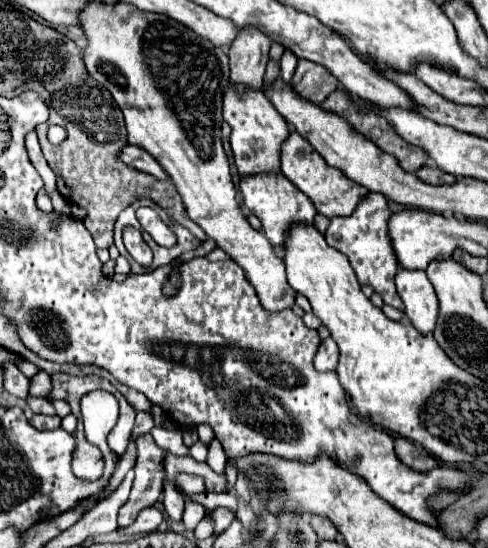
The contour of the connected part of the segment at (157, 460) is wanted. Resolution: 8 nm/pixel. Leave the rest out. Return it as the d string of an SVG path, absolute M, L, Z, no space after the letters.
M151 434L136 439L137 458L133 468L135 478L130 493L130 500L120 508L118 526L130 526L142 508L152 506L158 501L163 491L164 466L162 458L165 451L154 442Z

